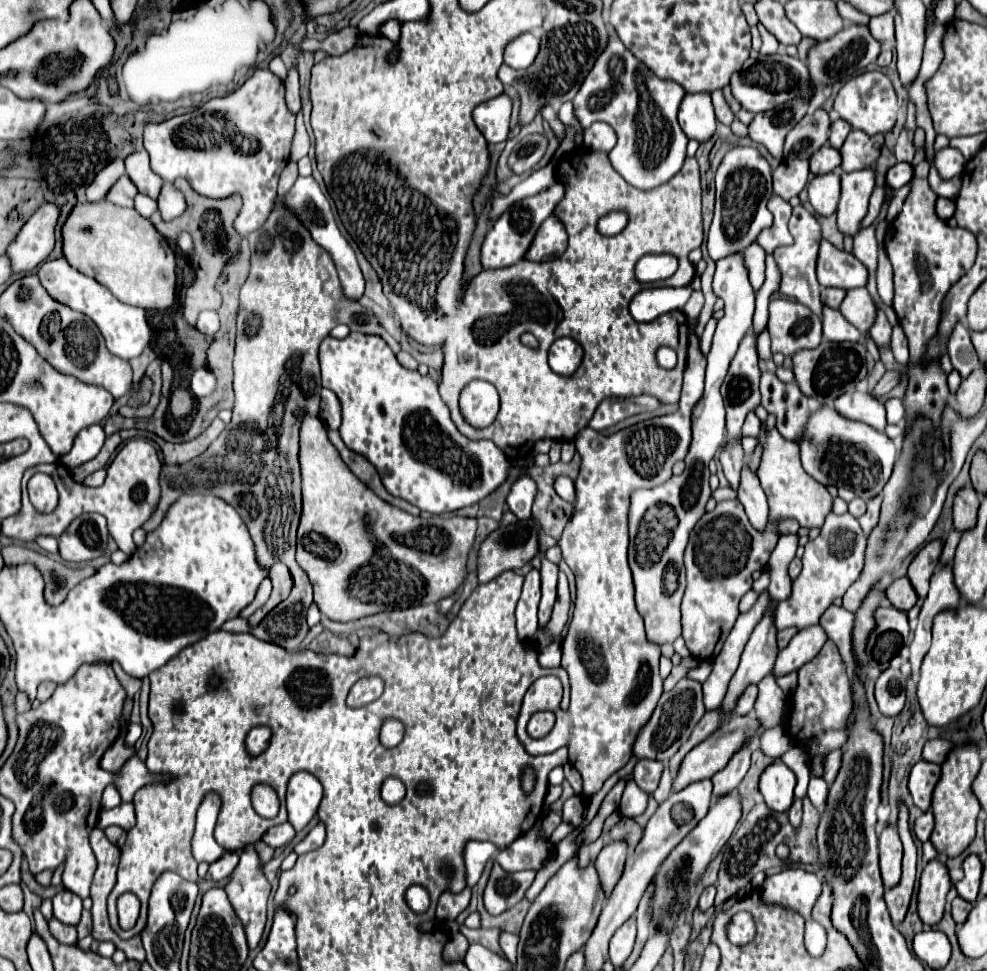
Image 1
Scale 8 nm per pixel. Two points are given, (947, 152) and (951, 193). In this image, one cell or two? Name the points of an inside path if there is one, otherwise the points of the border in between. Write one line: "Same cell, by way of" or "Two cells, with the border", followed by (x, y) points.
Two cells, with the border (934, 166), (938, 170), (938, 175), (940, 175), (940, 177), (942, 177), (942, 179), (944, 180), (952, 179), (954, 176), (961, 176)

